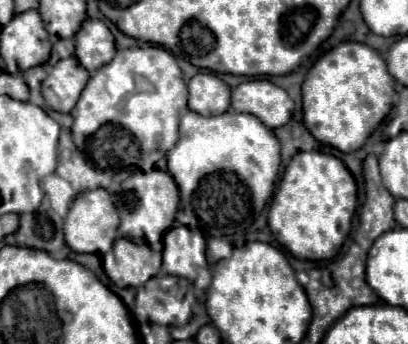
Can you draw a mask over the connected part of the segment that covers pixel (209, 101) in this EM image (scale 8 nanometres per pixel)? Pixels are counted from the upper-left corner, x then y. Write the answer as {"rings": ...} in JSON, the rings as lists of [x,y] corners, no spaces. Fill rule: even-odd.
{"rings":[[[197,74],[189,82],[189,108],[201,116],[215,116],[229,110],[231,88],[215,74]]]}

